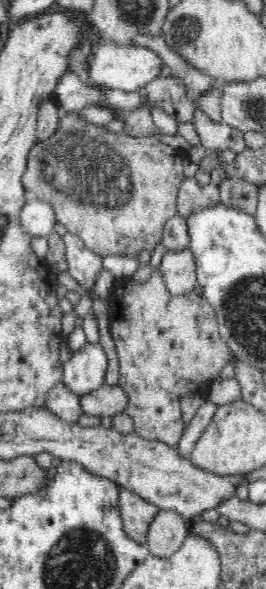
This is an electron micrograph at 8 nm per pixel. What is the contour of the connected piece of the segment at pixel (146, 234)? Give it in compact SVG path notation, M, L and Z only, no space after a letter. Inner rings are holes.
M65 111L64 114L60 113L59 127L53 134L53 137L45 142L36 141L34 149L29 151L27 169L23 173L23 177L21 177L21 182L23 182L27 193L31 197L37 197L39 200L51 204L56 215L58 228L78 235L78 238L97 255L103 257L107 255L138 257L143 249L148 249L152 253L155 245L162 241L162 231L167 220L178 214L177 191L179 191L179 185L184 179L183 163L188 158L188 153L185 150L173 149L169 145L164 145L155 136L131 138L125 136L123 132L113 134L105 129L103 125L94 126L93 123L81 121L81 118L78 118L77 113L74 111Z

